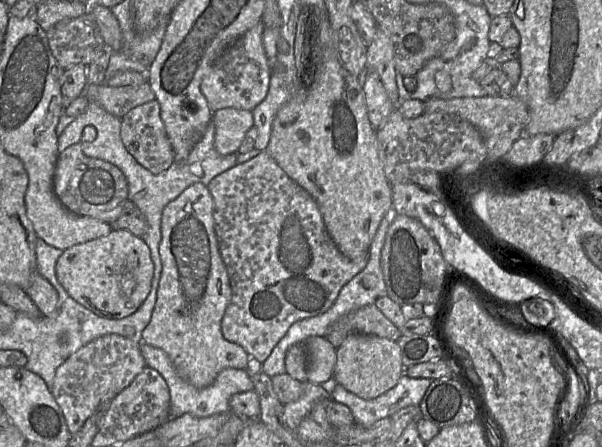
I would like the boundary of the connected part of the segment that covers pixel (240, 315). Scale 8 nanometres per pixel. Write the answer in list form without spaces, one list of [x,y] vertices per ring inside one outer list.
[[[266,151],[260,152],[252,159],[239,163],[215,176],[208,183],[207,188],[213,198],[214,228],[231,288],[231,299],[222,318],[221,331],[225,339],[240,345],[252,359],[255,359],[258,363],[263,363],[293,323],[323,314],[331,308],[342,287],[365,268],[369,252],[365,257],[358,259],[350,259],[345,256],[328,234],[322,214],[314,198],[289,178]]]

